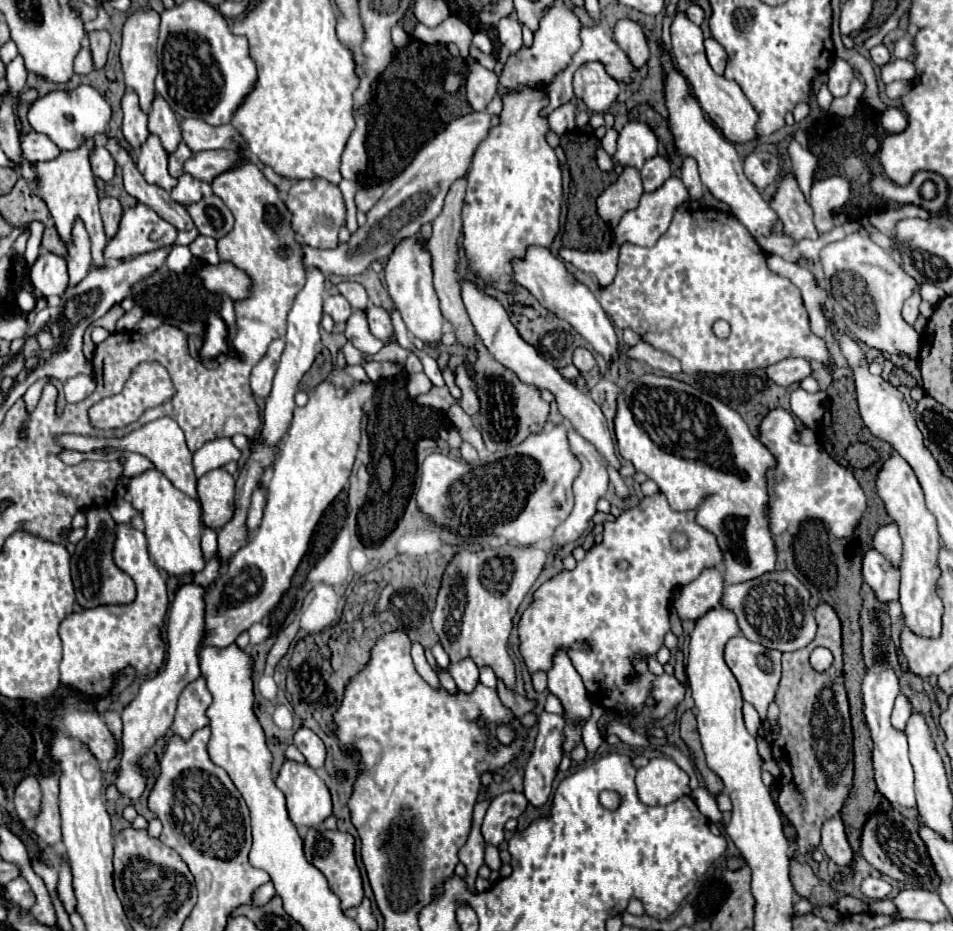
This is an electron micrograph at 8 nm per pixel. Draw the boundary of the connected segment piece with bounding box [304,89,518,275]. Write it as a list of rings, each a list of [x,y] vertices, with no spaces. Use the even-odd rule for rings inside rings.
[[[498,89],[494,99],[488,103],[484,111],[474,111],[454,119],[442,133],[438,133],[428,145],[424,145],[418,151],[416,159],[404,169],[404,173],[400,173],[390,183],[382,199],[368,211],[368,223],[352,235],[348,245],[340,245],[336,247],[336,251],[312,249],[306,245],[304,247],[306,267],[320,267],[320,271],[328,275],[362,273],[366,267],[370,267],[372,261],[388,257],[400,241],[414,237],[424,223],[430,223],[434,217],[438,217],[450,185],[468,173],[476,147],[480,145],[482,139],[486,139],[492,127],[490,119],[502,113],[502,99],[514,91],[518,89]]]

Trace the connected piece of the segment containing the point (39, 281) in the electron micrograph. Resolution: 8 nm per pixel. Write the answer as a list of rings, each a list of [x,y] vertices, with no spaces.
[[[42,251],[30,271],[30,279],[32,279],[34,289],[40,291],[44,297],[64,295],[64,291],[68,287],[66,259],[54,255],[54,253]]]

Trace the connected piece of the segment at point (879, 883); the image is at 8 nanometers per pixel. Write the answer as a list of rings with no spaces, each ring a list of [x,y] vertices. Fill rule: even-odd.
[[[866,877],[862,883],[860,883],[860,891],[863,895],[866,895],[868,899],[886,899],[892,891],[892,887],[882,881],[880,877]]]

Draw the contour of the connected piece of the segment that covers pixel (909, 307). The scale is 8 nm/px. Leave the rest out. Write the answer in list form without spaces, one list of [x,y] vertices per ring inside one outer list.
[[[914,293],[910,299],[906,299],[906,301],[904,301],[902,317],[904,317],[904,321],[906,321],[908,325],[914,325],[916,317],[918,317],[918,305],[920,305],[920,301],[922,301],[920,293]]]

